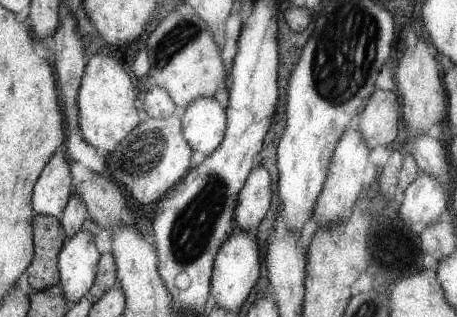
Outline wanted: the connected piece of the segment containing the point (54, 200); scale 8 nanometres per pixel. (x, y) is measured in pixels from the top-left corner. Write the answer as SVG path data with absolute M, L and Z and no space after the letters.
M63 151L55 154L47 162L38 184L35 185L32 202L36 215L46 214L57 219L62 218L64 209L70 202L68 198L72 194L72 176L62 154Z

